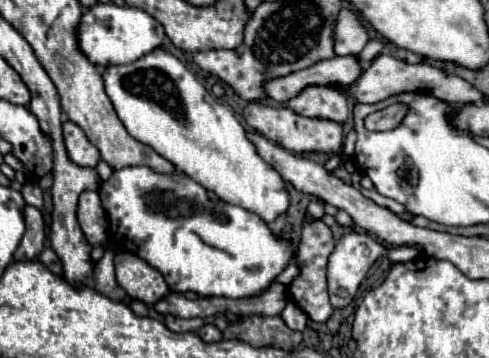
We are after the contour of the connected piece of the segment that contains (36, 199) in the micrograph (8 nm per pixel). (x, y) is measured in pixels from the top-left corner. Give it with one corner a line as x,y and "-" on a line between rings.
26,184
22,187
21,193
28,205
35,206
38,209
44,206
43,191
37,185

